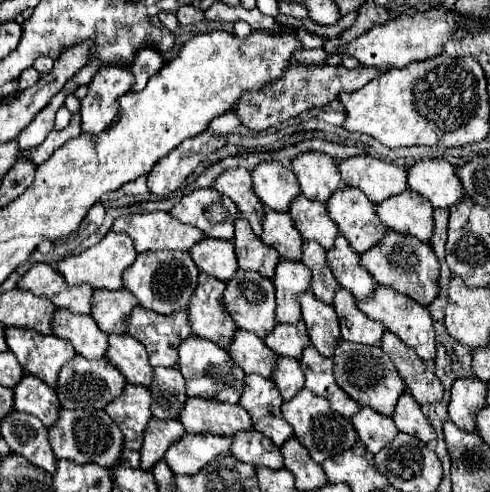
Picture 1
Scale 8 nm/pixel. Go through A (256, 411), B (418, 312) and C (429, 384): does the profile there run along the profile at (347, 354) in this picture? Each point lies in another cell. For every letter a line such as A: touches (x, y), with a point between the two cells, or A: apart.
A: apart
B: apart
C: touches (394, 366)

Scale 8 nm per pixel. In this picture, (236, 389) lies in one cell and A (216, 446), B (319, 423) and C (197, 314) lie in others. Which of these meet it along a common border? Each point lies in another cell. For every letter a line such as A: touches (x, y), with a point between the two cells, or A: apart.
A: apart
B: apart
C: touches (210, 340)

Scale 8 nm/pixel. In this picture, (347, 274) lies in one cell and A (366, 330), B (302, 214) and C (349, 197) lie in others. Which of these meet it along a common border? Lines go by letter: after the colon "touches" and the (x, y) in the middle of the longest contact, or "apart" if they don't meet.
A: touches (350, 292)
B: touches (333, 244)
C: touches (349, 244)

